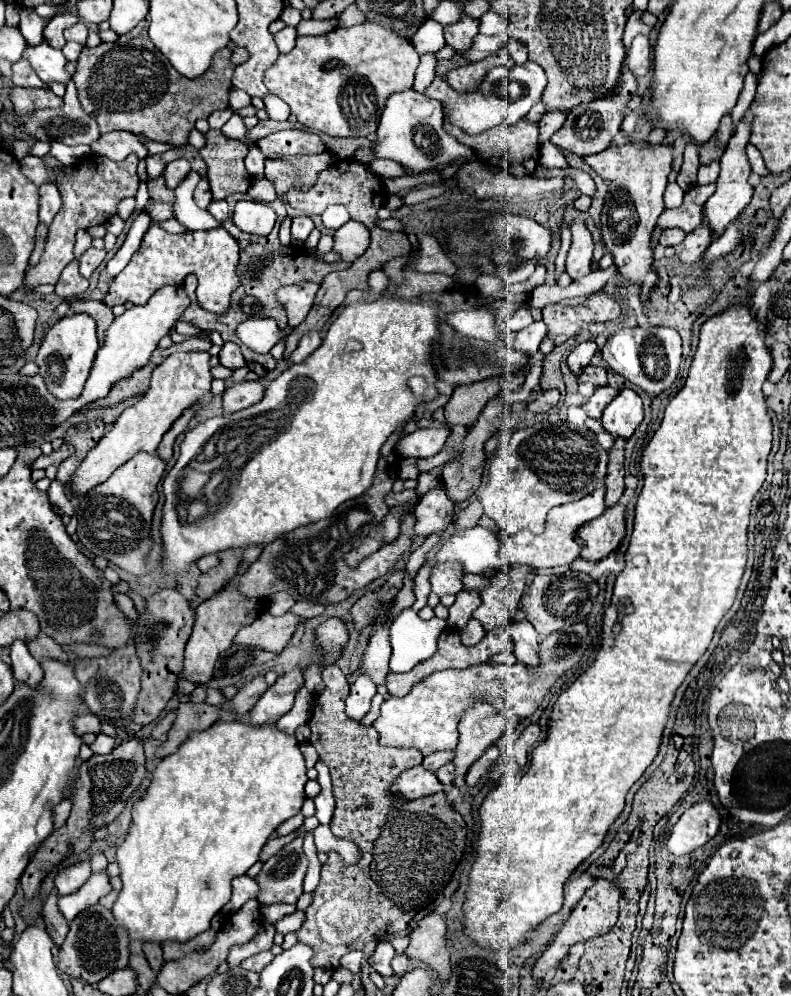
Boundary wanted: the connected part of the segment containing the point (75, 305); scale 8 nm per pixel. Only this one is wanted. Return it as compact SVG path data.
M98 300L70 302L70 308L76 314L88 314L88 316L92 316L96 320L96 326L98 326L98 342L100 342L100 346L104 346L104 332L110 328L110 324L114 320L112 310L106 304L98 302Z

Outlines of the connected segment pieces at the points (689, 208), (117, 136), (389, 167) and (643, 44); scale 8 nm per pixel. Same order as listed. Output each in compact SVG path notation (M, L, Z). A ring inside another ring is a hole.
M708 184L708 186L692 186L690 190L686 190L684 194L684 202L680 208L674 208L674 210L664 210L658 218L658 228L660 230L666 230L666 228L680 228L684 230L686 234L692 232L698 224L700 224L700 218L702 218L702 204L712 196L712 190L714 186Z
M110 132L110 134L104 134L90 148L92 148L94 154L112 158L116 162L124 160L130 152L138 154L138 158L148 156L148 150L142 144L142 140L136 134L130 134L130 132Z
M373 160L369 165L369 169L372 173L381 179L402 176L402 166L392 160Z
M636 36L626 54L626 64L634 76L644 76L650 70L650 40L648 36Z

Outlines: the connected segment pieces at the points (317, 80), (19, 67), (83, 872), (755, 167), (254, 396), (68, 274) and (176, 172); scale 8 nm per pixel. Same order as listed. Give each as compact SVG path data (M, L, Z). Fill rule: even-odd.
M364 22L324 36L298 36L294 50L266 68L264 84L290 106L302 126L334 138L354 138L376 132L386 98L412 88L418 62L410 40L376 22Z
M18 60L16 64L12 64L12 82L14 86L44 86L44 82L40 82L26 60Z
M82 860L82 862L76 862L68 868L62 868L54 882L56 882L60 896L64 896L64 894L76 892L88 880L88 876L90 876L90 862Z
M748 146L748 158L750 158L750 164L752 164L752 172L756 172L758 176L766 176L768 174L768 168L764 166L764 160L762 160L762 154L754 148L754 146Z
M238 382L222 394L224 398L224 412L232 414L236 410L244 410L256 402L260 402L264 396L264 386L260 382Z
M72 260L72 264L68 264L60 274L60 280L56 284L56 294L62 298L72 298L84 294L86 290L88 290L88 280L80 274L78 260Z
M178 158L174 162L170 162L166 168L164 168L164 182L166 182L166 188L176 188L180 184L180 180L184 180L184 176L188 176L190 172L190 164L188 160L184 158Z

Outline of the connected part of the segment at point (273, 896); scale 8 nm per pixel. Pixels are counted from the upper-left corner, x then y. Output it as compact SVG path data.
M300 828L296 838L278 850L270 860L264 862L260 874L254 878L260 886L256 900L262 906L268 904L296 904L302 894L302 880L306 874L308 860L302 852L306 830Z

